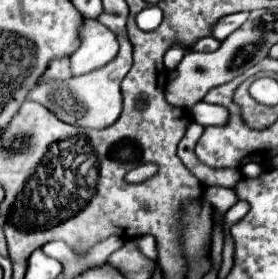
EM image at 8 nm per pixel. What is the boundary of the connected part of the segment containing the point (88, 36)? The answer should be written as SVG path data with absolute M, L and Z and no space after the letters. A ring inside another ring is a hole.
M84 18L80 32L80 48L70 56L70 70L74 76L86 74L108 64L118 54L116 36L98 20Z

